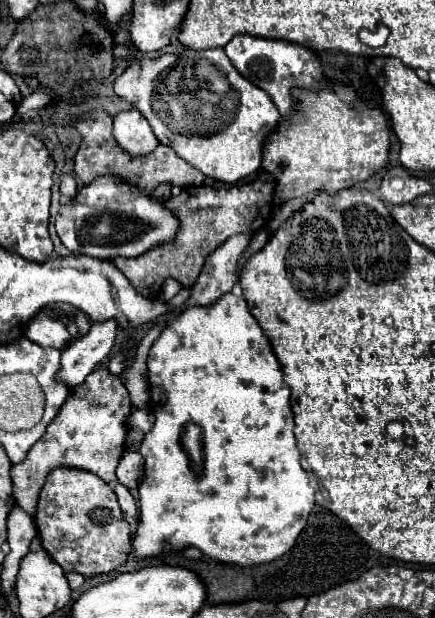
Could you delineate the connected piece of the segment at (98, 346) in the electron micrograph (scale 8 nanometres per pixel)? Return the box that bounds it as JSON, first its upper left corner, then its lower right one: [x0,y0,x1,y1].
[62,318,118,388]

